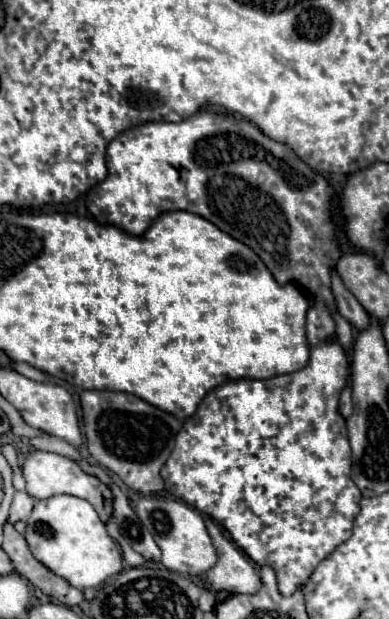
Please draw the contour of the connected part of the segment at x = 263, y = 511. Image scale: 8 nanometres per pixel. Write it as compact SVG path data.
M199 111L195 115L191 115L189 119L181 121L181 123L145 123L145 125L137 125L125 133L121 133L119 137L115 137L109 147L107 147L107 167L109 167L109 175L103 183L95 185L89 193L87 193L87 209L93 213L93 217L103 223L103 225L115 225L131 235L141 235L147 231L147 227L151 225L151 221L165 213L165 211L191 211L195 215L201 215L203 219L215 223L221 231L225 231L227 235L231 235L233 239L239 239L241 243L245 243L247 247L251 247L267 265L267 269L273 273L275 281L279 285L299 285L303 287L311 299L313 305L307 311L307 339L309 339L309 363L297 371L297 373L289 373L289 375L277 375L269 381L253 381L253 379L237 379L237 381L227 381L215 389L211 389L203 401L199 403L195 415L191 415L177 439L175 439L175 449L171 453L171 457L167 459L167 463L161 469L161 477L165 481L165 489L167 493L171 493L175 499L183 499L187 505L195 507L197 511L213 517L215 521L219 521L233 537L233 541L257 563L257 565L269 565L275 575L277 575L277 587L281 595L291 597L295 591L299 591L309 577L313 575L315 567L327 559L327 555L331 555L335 551L335 547L339 547L343 541L347 541L351 537L351 529L353 529L353 521L355 515L359 513L359 503L363 499L359 487L353 483L351 479L351 447L347 443L347 427L345 427L345 419L339 413L339 393L341 389L347 385L349 379L349 363L345 353L341 351L341 345L335 337L335 319L333 319L333 311L335 307L335 297L331 291L331 275L333 269L339 261L339 257L343 255L341 247L335 241L335 223L331 219L331 201L335 199L335 189L329 185L329 181L325 177L321 177L319 173L315 173L305 161L301 161L293 149L285 143L279 143L271 137L267 137L259 127L255 127L253 123L249 123L247 119L239 119L235 115L221 115L221 113L207 113L207 111Z

